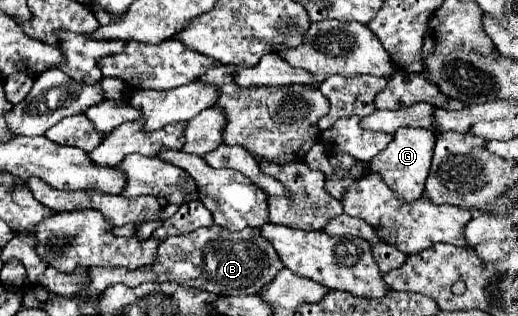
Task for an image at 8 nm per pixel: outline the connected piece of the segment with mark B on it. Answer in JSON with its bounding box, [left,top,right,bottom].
[91,225,283,295]

